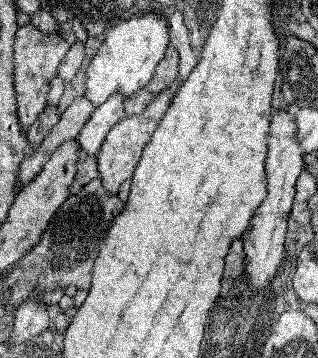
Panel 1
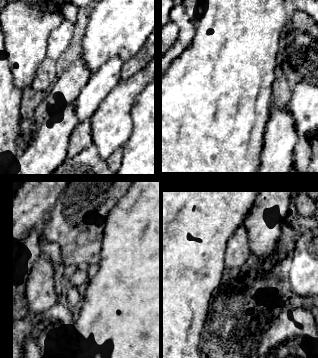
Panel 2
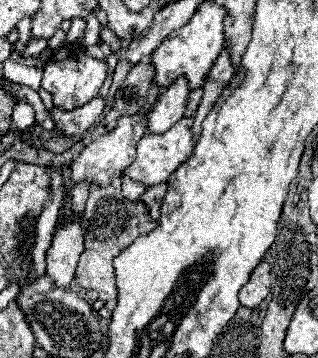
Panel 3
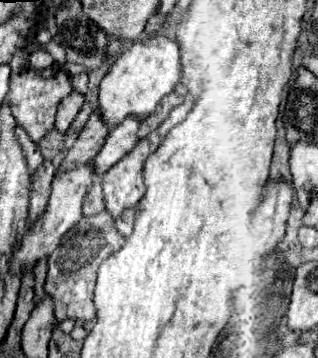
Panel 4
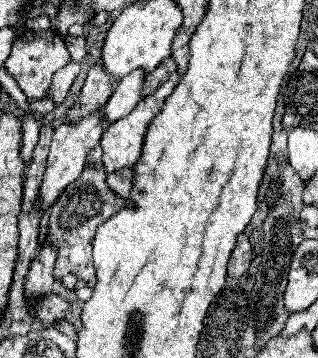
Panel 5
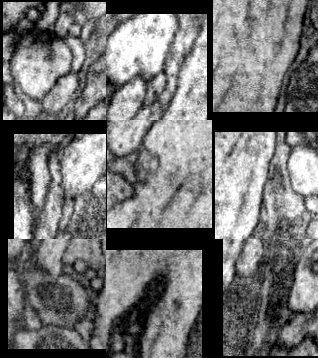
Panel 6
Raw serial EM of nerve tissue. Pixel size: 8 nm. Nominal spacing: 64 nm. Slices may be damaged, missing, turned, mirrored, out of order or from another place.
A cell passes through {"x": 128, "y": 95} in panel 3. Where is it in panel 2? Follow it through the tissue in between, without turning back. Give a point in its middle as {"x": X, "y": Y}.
{"x": 75, "y": 79}

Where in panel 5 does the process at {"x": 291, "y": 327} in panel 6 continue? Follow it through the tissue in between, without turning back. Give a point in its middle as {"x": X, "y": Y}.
{"x": 307, "y": 320}

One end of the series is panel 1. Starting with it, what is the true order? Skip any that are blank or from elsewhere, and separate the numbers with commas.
1, 2, 4, 5, 6, 3

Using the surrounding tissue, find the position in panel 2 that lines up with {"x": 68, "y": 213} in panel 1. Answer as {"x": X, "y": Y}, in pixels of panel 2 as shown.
{"x": 77, "y": 192}

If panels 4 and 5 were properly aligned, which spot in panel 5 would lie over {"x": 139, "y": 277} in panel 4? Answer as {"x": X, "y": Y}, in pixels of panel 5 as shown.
{"x": 137, "y": 240}

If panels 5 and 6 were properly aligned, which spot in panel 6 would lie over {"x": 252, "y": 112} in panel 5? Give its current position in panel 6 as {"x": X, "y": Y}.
{"x": 253, "y": 104}

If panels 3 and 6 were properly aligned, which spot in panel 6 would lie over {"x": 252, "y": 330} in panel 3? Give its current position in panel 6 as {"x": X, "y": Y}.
{"x": 250, "y": 294}

